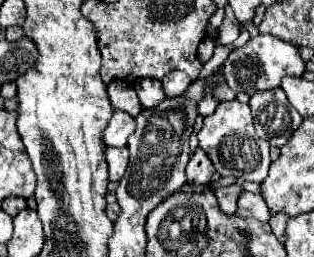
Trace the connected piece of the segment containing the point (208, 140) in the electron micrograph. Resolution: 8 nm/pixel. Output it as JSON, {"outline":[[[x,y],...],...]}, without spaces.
{"outline":[[[237,98],[229,102],[221,102],[211,116],[205,116],[203,128],[197,134],[199,146],[211,158],[215,170],[221,176],[235,176],[237,180],[261,182],[267,176],[271,158],[269,158],[269,142],[261,140],[253,128],[253,116],[249,104],[241,104]]]}

